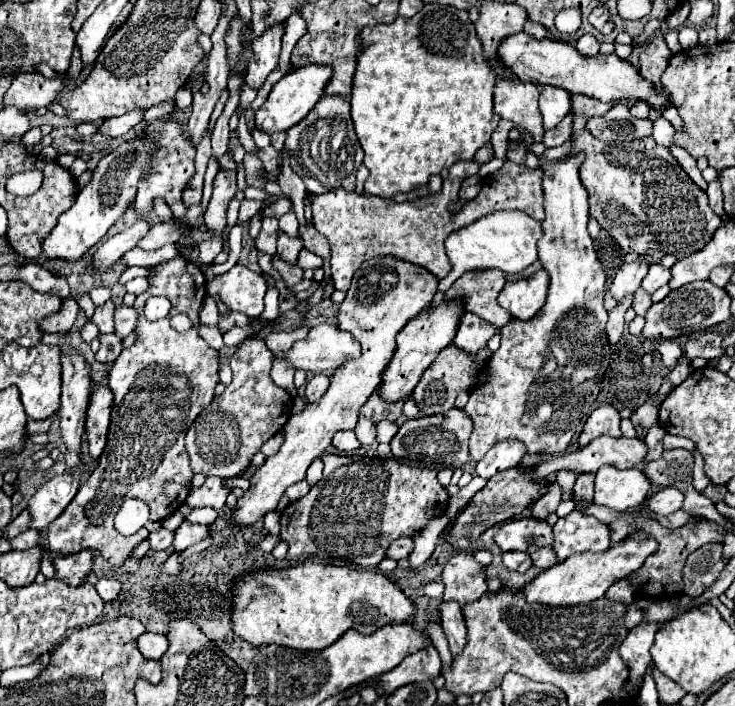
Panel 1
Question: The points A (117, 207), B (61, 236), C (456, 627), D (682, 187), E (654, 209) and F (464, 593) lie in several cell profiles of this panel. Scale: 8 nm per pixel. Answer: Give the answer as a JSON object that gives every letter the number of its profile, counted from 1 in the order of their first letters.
{"A":1,"B":1,"C":2,"D":3,"E":3,"F":4}

